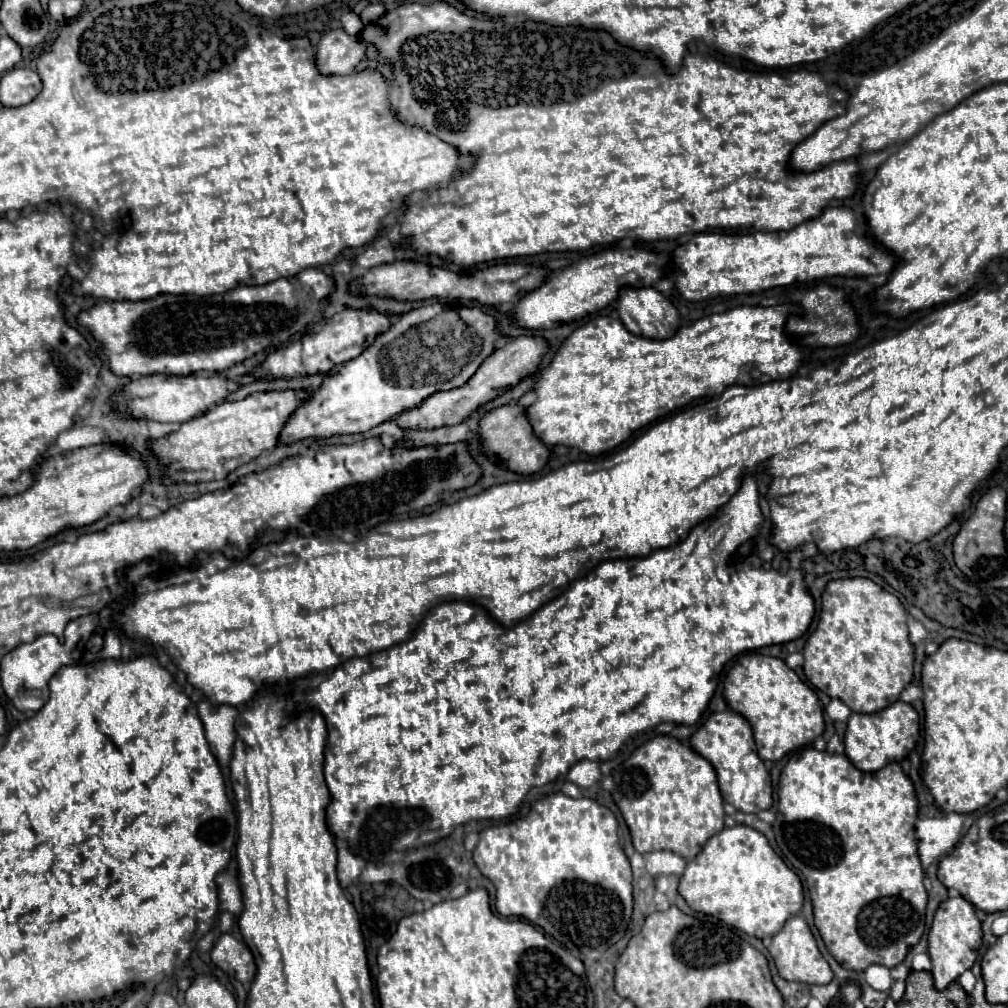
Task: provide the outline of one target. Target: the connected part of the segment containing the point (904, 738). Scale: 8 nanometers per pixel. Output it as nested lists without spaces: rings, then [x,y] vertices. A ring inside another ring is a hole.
[[[896,701],[872,715],[852,713],[844,733],[846,757],[860,771],[878,771],[892,761],[902,761],[914,749],[918,737],[920,737],[920,717],[908,703]]]

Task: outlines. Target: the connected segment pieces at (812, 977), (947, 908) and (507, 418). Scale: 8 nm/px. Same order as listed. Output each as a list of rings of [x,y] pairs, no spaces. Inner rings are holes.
[[[794,915],[786,921],[782,931],[772,937],[772,943],[768,947],[776,969],[782,979],[786,981],[798,981],[798,983],[808,983],[808,985],[826,985],[832,981],[832,971],[822,953],[816,947],[816,939],[812,937],[806,921],[800,915]]]
[[[960,895],[940,903],[928,933],[928,955],[932,959],[930,973],[934,977],[934,987],[938,991],[946,989],[948,983],[956,981],[964,971],[968,971],[974,965],[980,943],[982,943],[982,927],[980,919],[976,917],[976,909]]]
[[[514,403],[514,405],[502,405],[502,407],[492,409],[480,419],[480,427],[482,427],[482,439],[484,439],[486,453],[498,455],[504,461],[504,465],[508,465],[510,471],[532,475],[532,473],[538,473],[546,465],[550,449],[546,443],[534,437],[532,425],[526,417],[526,409],[522,405]]]

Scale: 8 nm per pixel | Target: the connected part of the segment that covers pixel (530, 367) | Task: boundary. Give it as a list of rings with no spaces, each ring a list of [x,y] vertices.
[[[520,335],[520,337],[504,343],[480,365],[480,369],[474,373],[474,377],[464,387],[430,395],[418,409],[404,411],[402,415],[398,415],[396,417],[398,425],[404,427],[404,429],[416,429],[416,427],[420,427],[420,429],[438,429],[442,425],[458,425],[458,423],[466,421],[484,403],[496,399],[498,393],[504,393],[506,389],[518,385],[528,375],[536,373],[538,367],[540,367],[542,357],[548,351],[548,347],[550,345],[544,337],[534,337],[534,335]]]

